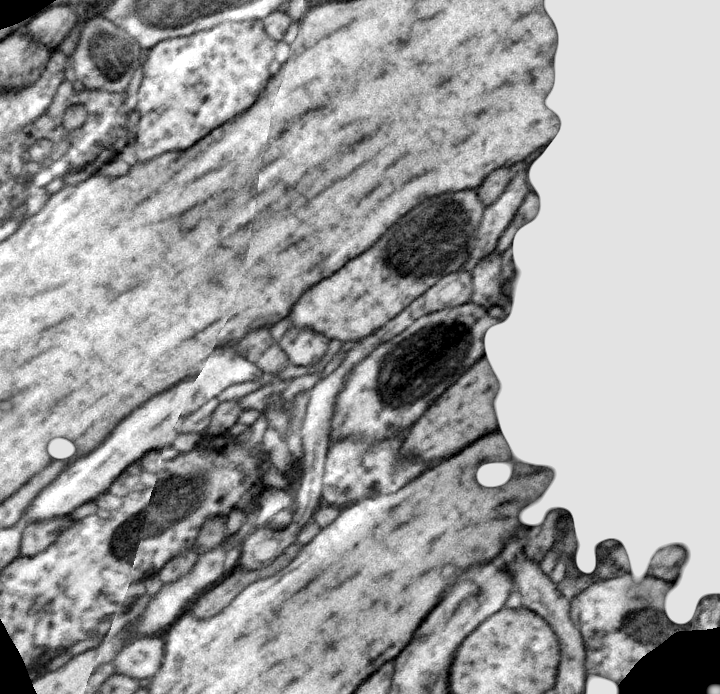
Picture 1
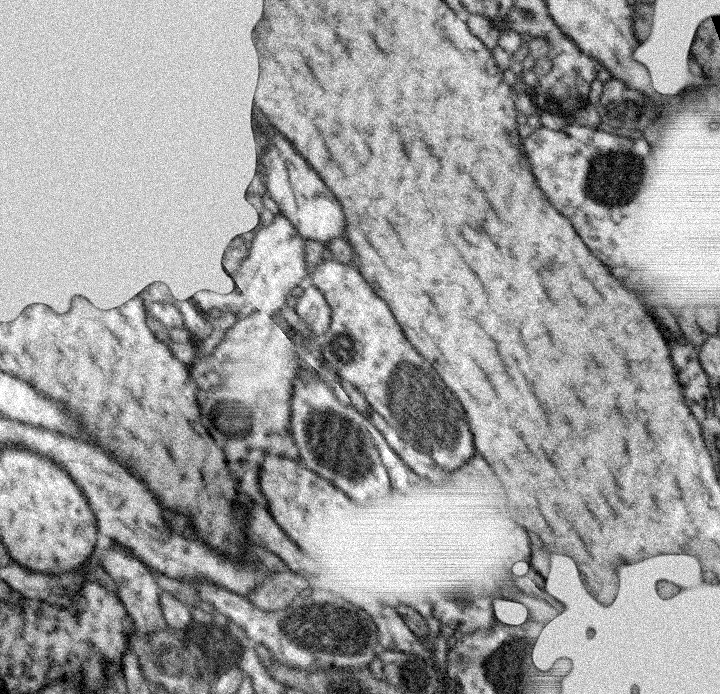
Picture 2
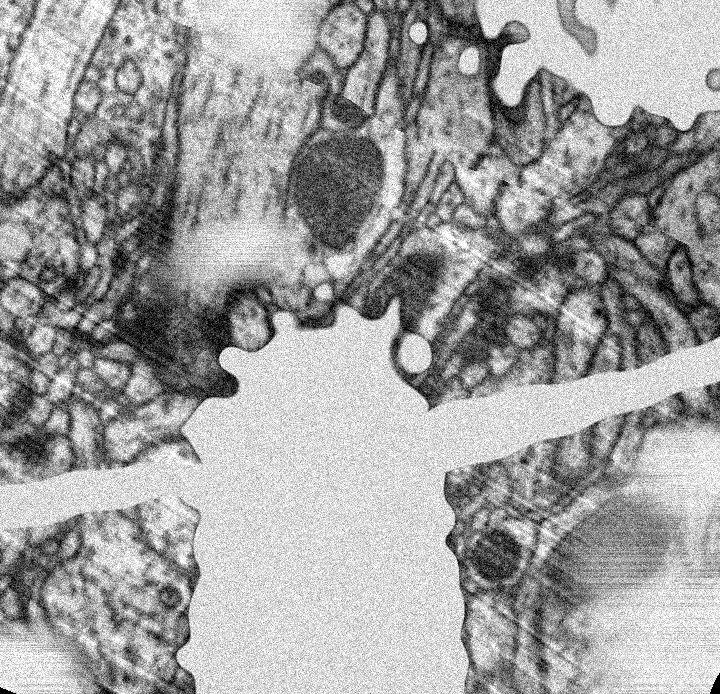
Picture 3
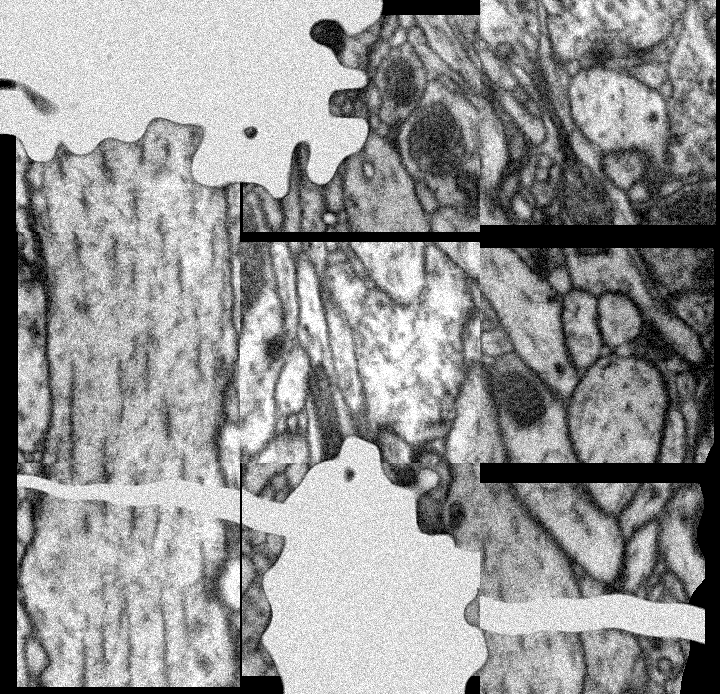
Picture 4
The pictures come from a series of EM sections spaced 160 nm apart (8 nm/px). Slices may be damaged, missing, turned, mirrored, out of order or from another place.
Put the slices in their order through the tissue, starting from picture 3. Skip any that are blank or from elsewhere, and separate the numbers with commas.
3, 4, 2, 1

